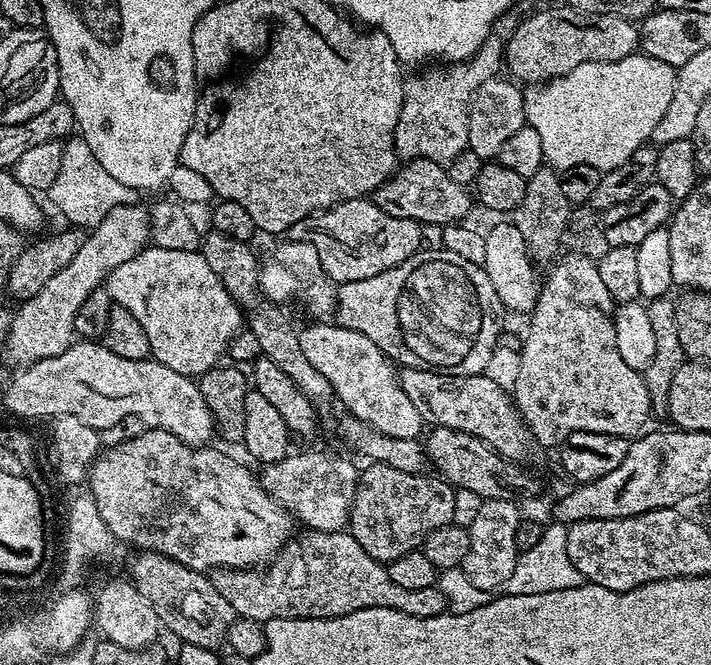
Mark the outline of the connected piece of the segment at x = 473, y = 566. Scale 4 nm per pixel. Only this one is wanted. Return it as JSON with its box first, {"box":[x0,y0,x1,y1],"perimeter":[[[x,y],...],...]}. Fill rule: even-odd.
{"box":[462,499,522,594],"perimeter":[[[515,499],[486,500],[479,507],[478,514],[468,529],[470,550],[466,550],[466,558],[462,565],[465,575],[481,593],[488,594],[491,588],[503,589],[504,583],[514,572],[518,549],[516,535],[522,519],[522,513],[516,509]]]}

